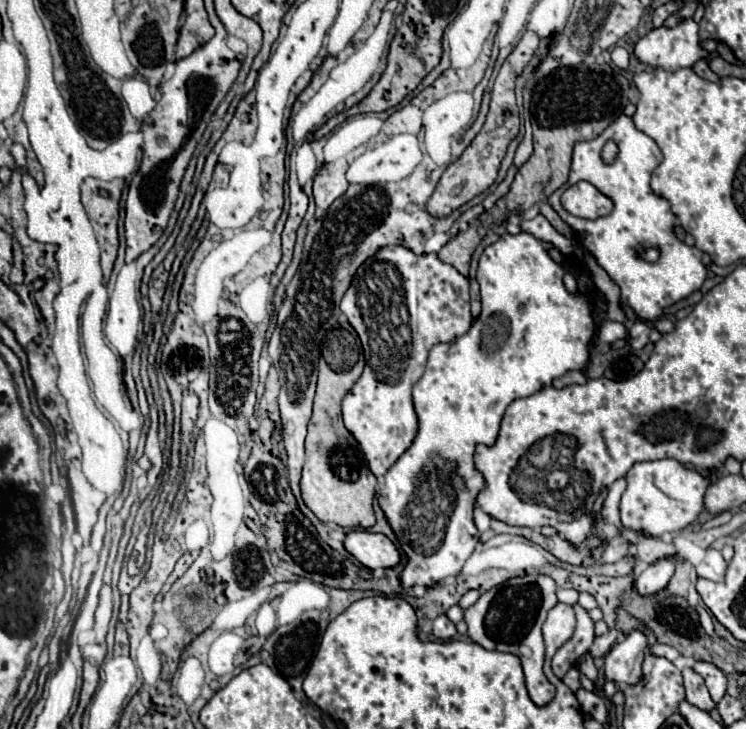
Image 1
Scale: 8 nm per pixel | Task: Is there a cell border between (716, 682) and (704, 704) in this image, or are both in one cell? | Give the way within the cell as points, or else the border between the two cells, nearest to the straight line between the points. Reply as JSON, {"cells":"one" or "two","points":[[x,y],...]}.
{"cells":"two","points":[[692,664],[693,670],[703,677],[707,690],[716,705]]}

